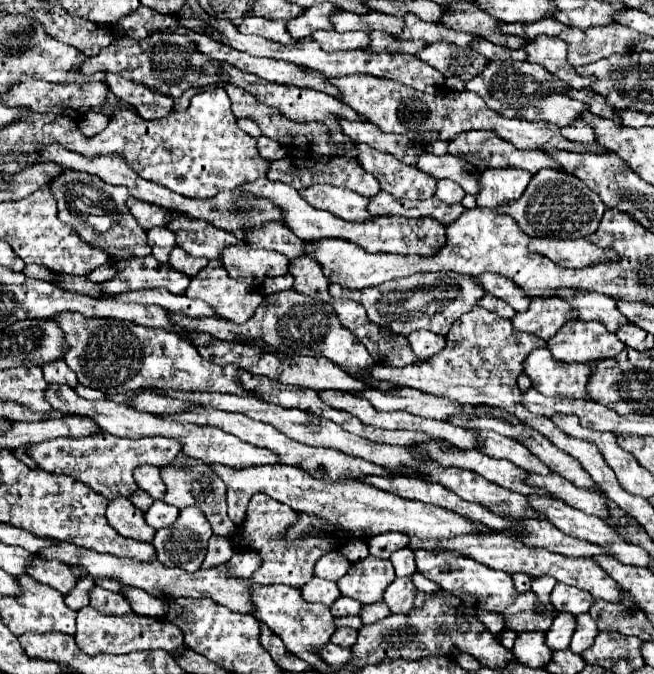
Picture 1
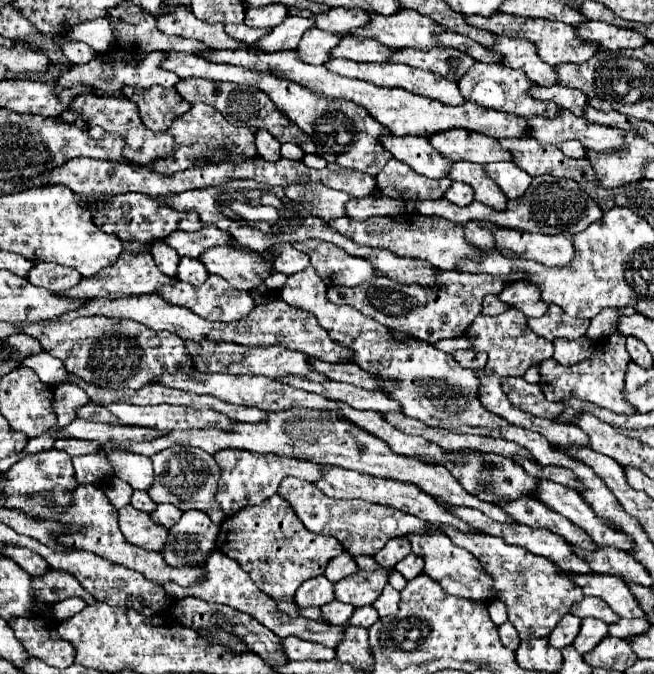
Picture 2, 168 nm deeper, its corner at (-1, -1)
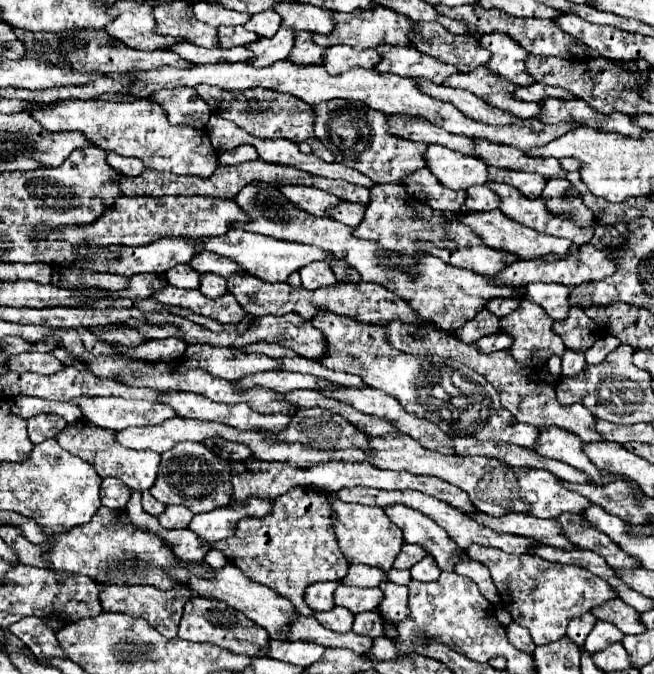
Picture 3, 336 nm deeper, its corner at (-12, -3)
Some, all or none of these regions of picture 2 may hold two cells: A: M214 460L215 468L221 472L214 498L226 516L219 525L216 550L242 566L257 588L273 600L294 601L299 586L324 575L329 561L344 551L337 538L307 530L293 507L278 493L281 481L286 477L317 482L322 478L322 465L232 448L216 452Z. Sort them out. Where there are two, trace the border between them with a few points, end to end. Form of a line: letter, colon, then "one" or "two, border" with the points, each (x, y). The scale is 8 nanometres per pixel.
A: two, border (277, 493), (275, 492), (267, 499), (254, 505), (241, 507), (226, 517)

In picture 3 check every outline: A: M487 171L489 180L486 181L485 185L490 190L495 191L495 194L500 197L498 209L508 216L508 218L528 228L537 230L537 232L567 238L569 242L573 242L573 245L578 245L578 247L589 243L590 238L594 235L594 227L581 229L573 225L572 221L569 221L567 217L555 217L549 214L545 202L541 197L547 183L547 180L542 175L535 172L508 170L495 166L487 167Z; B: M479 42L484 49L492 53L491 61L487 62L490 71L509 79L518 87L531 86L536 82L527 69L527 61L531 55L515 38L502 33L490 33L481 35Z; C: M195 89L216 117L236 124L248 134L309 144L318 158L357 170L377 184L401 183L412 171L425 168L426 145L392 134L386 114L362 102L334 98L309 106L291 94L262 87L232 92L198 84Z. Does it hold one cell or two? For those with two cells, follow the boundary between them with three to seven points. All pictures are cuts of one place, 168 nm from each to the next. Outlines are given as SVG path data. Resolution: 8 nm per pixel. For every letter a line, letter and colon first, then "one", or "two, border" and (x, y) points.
A: two, border (489, 179), (513, 185), (526, 197), (540, 197)
B: one
C: two, border (312, 106), (312, 132), (330, 152), (333, 160)

